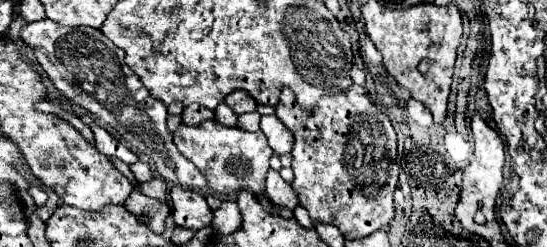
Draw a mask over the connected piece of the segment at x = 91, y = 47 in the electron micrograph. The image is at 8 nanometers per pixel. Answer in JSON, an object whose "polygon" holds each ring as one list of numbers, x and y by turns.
{"polygon":[[45,18,39,22,27,24,23,28,21,38,27,46,35,50,35,58,41,64,43,72,51,78,59,92,75,104,81,104,89,114,97,116,99,120,111,124,111,128,127,140,133,148,141,150,151,158,159,176,171,186,171,200,173,200,173,220,177,226,199,230,211,224,213,212,207,206,203,194,193,188,207,188,207,178,177,152,173,144,173,136,167,132,167,108,145,92,139,76,125,64,125,52,115,46,101,30,93,30,89,26,59,26,57,22]]}

